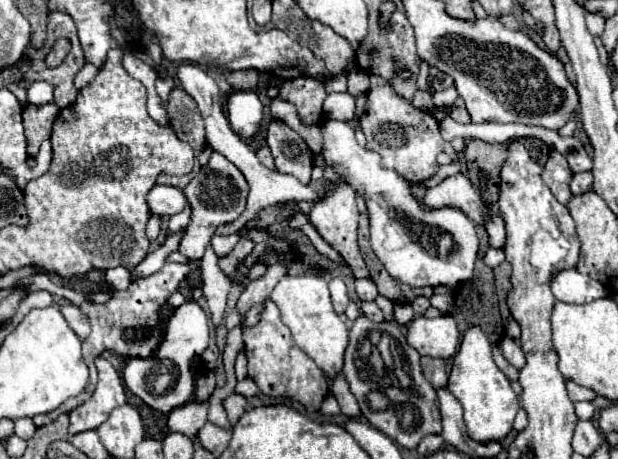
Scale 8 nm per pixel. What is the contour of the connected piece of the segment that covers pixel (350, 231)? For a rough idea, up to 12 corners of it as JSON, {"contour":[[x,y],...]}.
{"contour":[[327,182],[311,224],[349,264],[369,270],[357,244],[357,202],[347,182]]}

